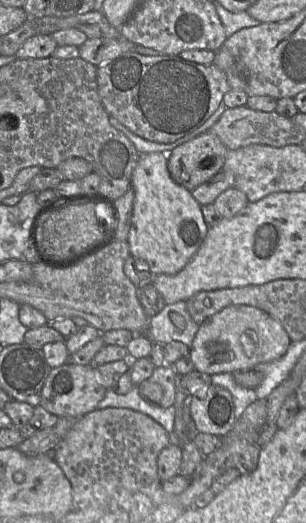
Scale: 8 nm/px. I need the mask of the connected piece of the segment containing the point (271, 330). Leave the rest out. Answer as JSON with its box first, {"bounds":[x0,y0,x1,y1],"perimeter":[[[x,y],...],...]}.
{"bounds":[189,305,290,373],"perimeter":[[[231,305],[199,325],[189,355],[199,372],[232,373],[281,358],[290,343],[284,327],[267,312],[248,305]]]}

